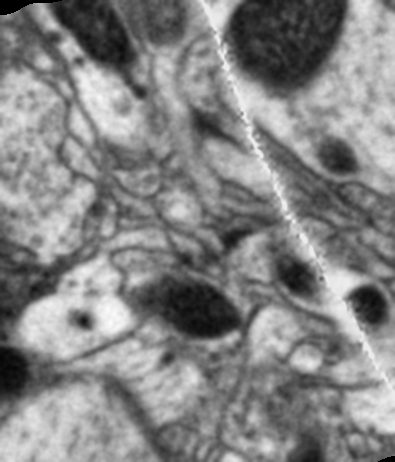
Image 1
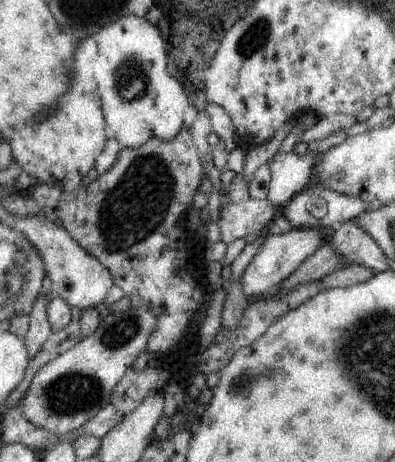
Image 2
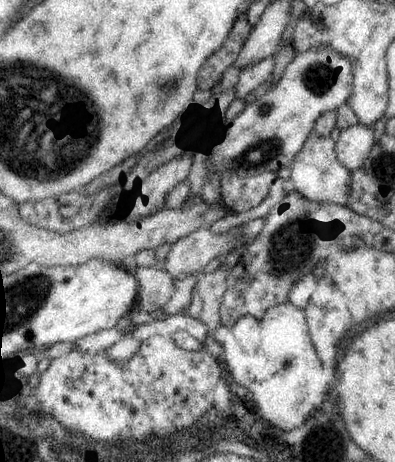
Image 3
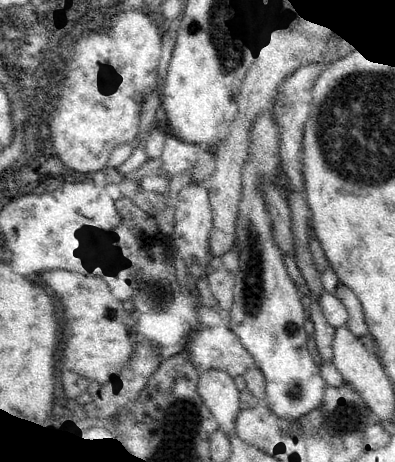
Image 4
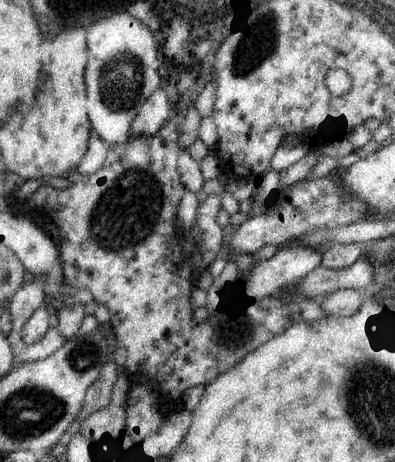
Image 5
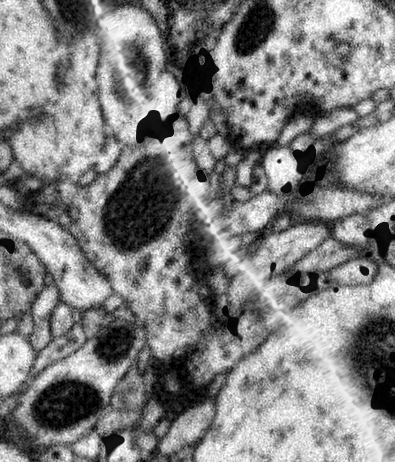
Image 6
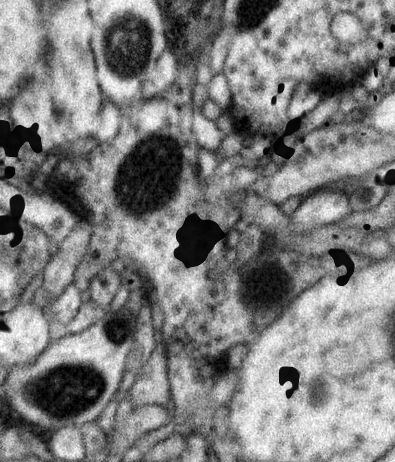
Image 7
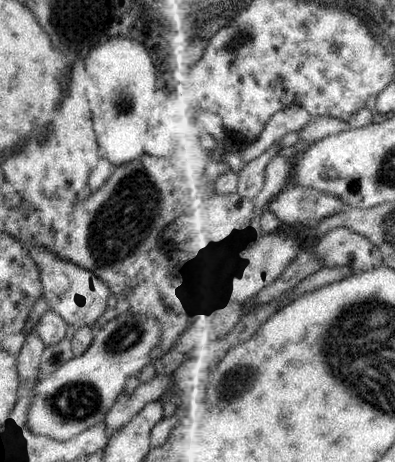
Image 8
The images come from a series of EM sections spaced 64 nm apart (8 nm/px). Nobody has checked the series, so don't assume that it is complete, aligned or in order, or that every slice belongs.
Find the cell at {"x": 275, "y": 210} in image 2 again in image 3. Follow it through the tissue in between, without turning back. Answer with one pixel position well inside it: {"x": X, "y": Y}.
{"x": 189, "y": 253}

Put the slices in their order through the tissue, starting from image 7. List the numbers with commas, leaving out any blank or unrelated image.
7, 5, 6, 2, 8, 1, 3, 4

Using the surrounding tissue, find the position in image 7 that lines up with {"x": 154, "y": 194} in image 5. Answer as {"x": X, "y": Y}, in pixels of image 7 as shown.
{"x": 173, "y": 157}

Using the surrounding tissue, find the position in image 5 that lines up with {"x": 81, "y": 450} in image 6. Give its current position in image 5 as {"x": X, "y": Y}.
{"x": 51, "y": 455}

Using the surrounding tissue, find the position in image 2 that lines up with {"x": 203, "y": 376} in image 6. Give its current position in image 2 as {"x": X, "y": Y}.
{"x": 201, "y": 371}

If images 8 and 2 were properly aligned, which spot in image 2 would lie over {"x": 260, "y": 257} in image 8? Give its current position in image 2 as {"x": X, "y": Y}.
{"x": 268, "y": 259}

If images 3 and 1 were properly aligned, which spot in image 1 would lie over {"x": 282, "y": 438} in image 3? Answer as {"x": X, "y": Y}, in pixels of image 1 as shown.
{"x": 9, "y": 326}

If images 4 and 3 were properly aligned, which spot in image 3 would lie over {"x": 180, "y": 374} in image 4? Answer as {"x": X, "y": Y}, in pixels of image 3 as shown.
{"x": 354, "y": 190}

